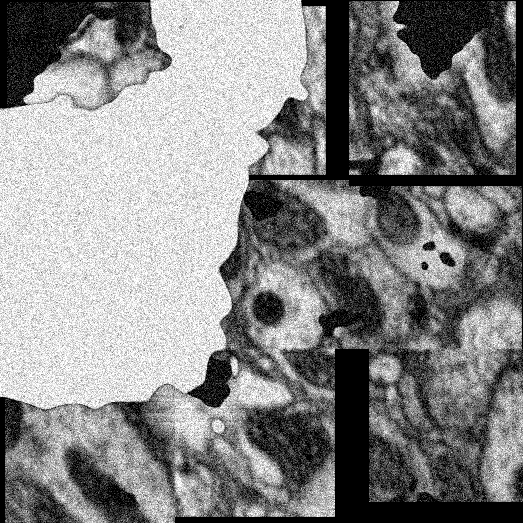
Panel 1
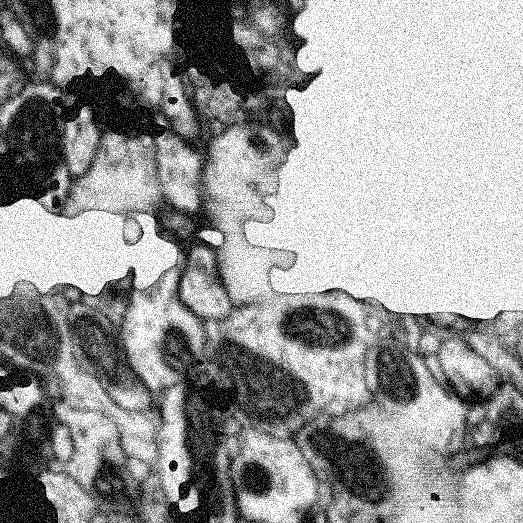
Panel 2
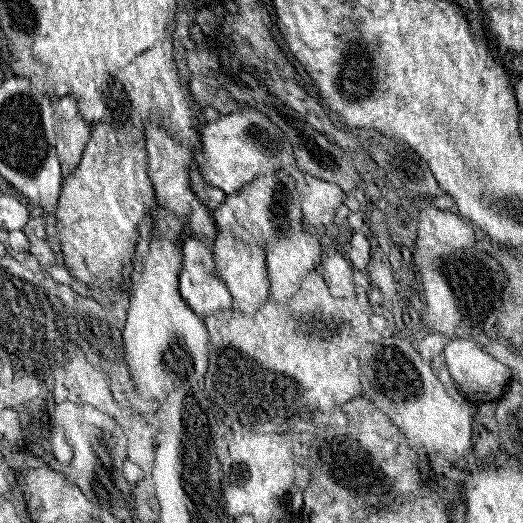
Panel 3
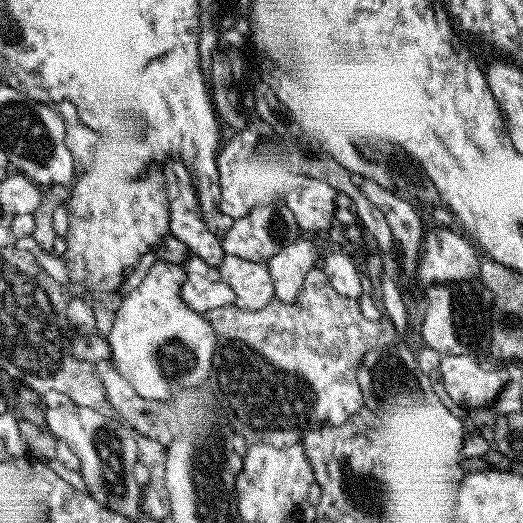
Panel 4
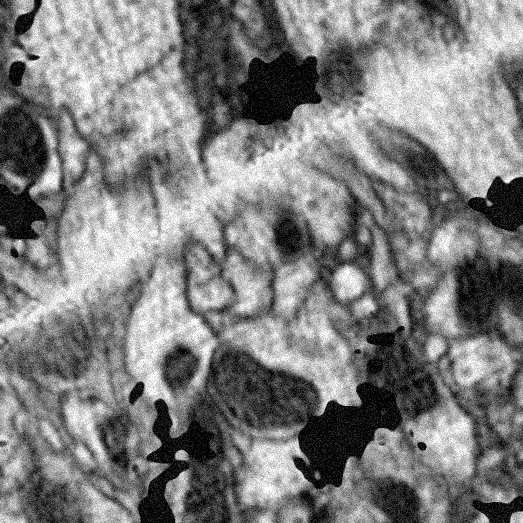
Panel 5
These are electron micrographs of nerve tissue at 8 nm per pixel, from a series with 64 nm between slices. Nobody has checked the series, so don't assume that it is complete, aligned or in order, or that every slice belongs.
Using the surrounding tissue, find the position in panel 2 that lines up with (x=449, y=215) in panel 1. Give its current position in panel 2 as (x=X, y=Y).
(x=444, y=370)

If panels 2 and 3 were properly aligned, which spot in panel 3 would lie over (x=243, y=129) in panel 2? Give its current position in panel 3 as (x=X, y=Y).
(x=240, y=120)

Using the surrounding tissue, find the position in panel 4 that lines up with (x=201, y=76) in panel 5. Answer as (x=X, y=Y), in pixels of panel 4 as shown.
(x=218, y=66)

